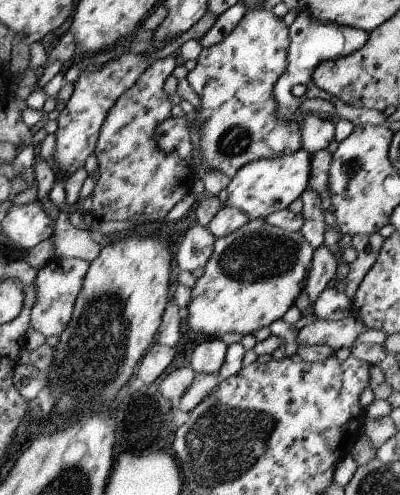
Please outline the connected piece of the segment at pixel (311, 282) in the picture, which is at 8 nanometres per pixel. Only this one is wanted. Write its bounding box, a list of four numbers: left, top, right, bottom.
[304,245,338,304]

